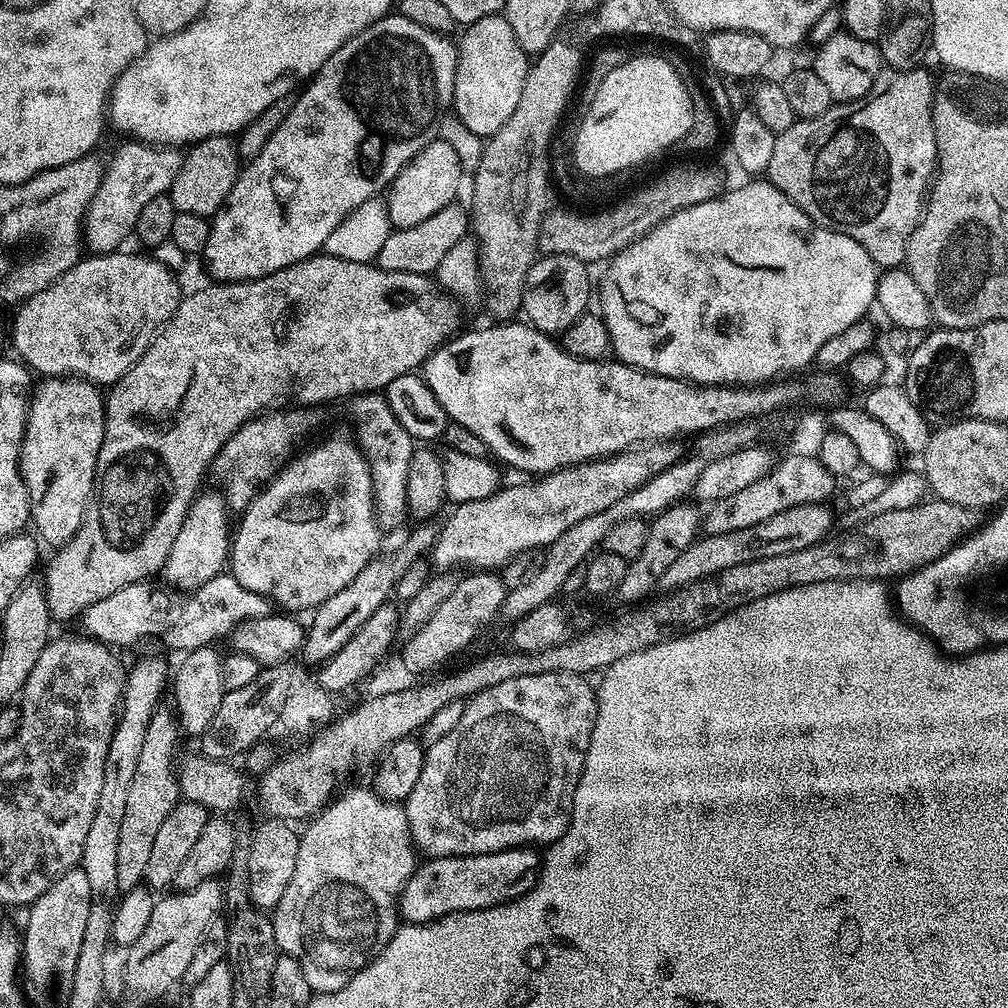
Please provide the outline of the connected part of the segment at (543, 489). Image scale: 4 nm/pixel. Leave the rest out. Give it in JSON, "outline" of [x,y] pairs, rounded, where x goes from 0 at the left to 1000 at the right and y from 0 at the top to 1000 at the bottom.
{"outline":[[[652,438],[642,442],[634,443],[632,446],[624,446],[622,448],[615,448],[612,452],[603,452],[597,456],[587,456],[583,460],[570,460],[567,464],[553,464],[550,468],[537,471],[535,474],[528,474],[525,480],[508,480],[497,483],[495,488],[491,488],[486,494],[475,496],[474,498],[462,498],[461,500],[451,501],[447,506],[448,509],[444,512],[444,517],[439,521],[436,521],[433,538],[429,541],[427,549],[427,556],[430,561],[434,560],[434,564],[448,565],[444,563],[460,563],[456,565],[496,565],[500,561],[505,560],[508,555],[514,550],[518,550],[527,544],[535,544],[537,546],[543,545],[545,540],[548,540],[558,530],[562,530],[562,526],[565,526],[565,522],[569,522],[569,518],[577,518],[577,514],[585,514],[585,510],[593,510],[597,506],[601,506],[605,502],[609,502],[609,498],[613,498],[617,494],[621,494],[621,490],[625,490],[629,486],[633,486],[633,482],[637,482],[649,470],[653,470],[657,465],[663,464],[664,461],[671,458],[673,449],[671,449],[672,441],[667,438]]]}

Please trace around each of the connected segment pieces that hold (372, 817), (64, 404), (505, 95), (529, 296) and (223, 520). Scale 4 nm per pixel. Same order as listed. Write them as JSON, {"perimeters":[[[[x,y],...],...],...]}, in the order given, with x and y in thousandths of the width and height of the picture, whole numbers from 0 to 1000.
{"perimeters":[[[[362,780],[362,782],[349,782],[346,786],[340,786],[341,785],[338,785],[336,789],[305,818],[305,820],[307,819],[306,822],[301,822],[300,828],[298,829],[295,857],[292,859],[291,870],[288,871],[283,886],[280,887],[279,893],[276,894],[272,904],[269,906],[275,941],[277,941],[281,947],[292,950],[296,954],[296,958],[300,958],[300,970],[304,970],[304,974],[308,974],[310,983],[313,986],[339,982],[339,978],[343,978],[343,974],[347,974],[347,970],[353,964],[360,962],[361,959],[380,942],[383,938],[383,935],[387,935],[387,931],[393,926],[395,920],[397,888],[403,879],[403,875],[413,866],[415,860],[415,852],[413,853],[415,845],[409,834],[409,824],[405,818],[405,809],[401,806],[400,797],[392,794],[380,794],[372,784],[365,780]]],[[[44,375],[39,378],[28,404],[28,426],[24,429],[24,441],[20,444],[20,469],[26,478],[26,490],[30,494],[31,523],[36,523],[35,531],[43,539],[45,536],[49,545],[55,546],[69,538],[69,534],[77,530],[83,517],[95,477],[97,446],[101,446],[103,399],[100,386],[85,377]]],[[[499,14],[476,18],[463,25],[452,49],[452,80],[448,94],[450,114],[472,135],[483,137],[498,129],[498,121],[510,113],[526,66],[526,56],[514,46],[510,30]]],[[[540,252],[526,264],[520,281],[520,291],[516,297],[518,313],[536,329],[558,331],[573,315],[584,309],[583,297],[589,294],[589,278],[583,275],[582,265],[575,264],[571,274],[563,274],[564,255]]],[[[199,487],[190,497],[188,506],[181,518],[181,526],[177,526],[177,534],[173,534],[173,542],[169,542],[169,550],[161,564],[161,571],[170,580],[181,585],[189,585],[208,577],[208,573],[219,570],[228,556],[228,520],[226,524],[228,503],[223,489]]]]}

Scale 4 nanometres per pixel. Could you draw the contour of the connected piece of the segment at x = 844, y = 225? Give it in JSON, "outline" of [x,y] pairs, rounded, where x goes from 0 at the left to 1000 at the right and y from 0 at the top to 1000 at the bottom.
{"outline":[[[917,65],[899,68],[878,66],[871,73],[867,85],[863,85],[863,89],[854,99],[826,102],[825,107],[819,109],[819,113],[812,113],[812,117],[803,119],[791,118],[790,122],[782,126],[779,131],[773,132],[768,141],[768,154],[764,156],[761,178],[769,187],[776,188],[776,192],[780,192],[780,196],[784,196],[784,200],[788,200],[788,204],[792,204],[812,224],[822,226],[831,232],[839,232],[839,236],[847,236],[847,240],[854,242],[859,252],[863,252],[863,256],[874,267],[892,267],[898,261],[897,253],[901,247],[901,237],[913,222],[913,215],[919,205],[919,191],[931,167],[929,129],[925,111],[930,90],[931,84],[925,80],[924,73],[917,68]]]}

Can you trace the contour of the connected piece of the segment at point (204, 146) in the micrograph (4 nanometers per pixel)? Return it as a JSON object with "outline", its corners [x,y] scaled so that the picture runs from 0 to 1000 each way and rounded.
{"outline":[[[209,135],[196,139],[183,151],[181,169],[173,177],[169,191],[176,210],[211,215],[224,200],[224,192],[236,174],[236,152],[230,135]]]}

